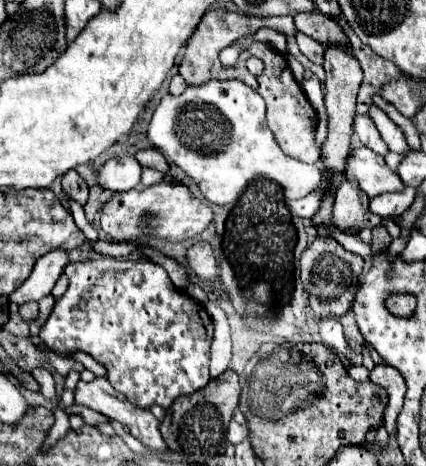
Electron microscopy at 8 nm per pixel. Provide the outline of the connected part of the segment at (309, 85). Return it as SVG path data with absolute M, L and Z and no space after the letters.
M316 76L304 80L304 82L302 82L302 90L306 92L306 96L308 96L310 104L314 106L314 110L318 112L318 116L320 116L320 112L326 114L326 110L324 110L324 100L322 100L324 96L322 96L322 84L320 84L320 80L318 80Z

